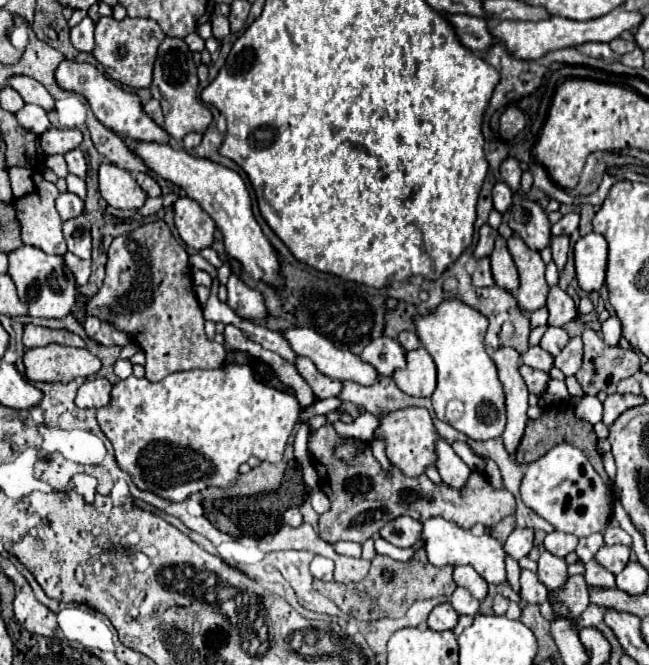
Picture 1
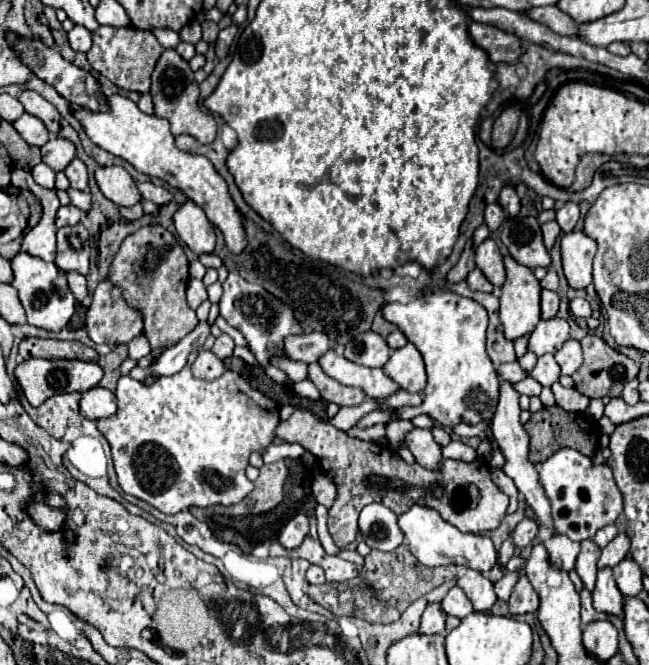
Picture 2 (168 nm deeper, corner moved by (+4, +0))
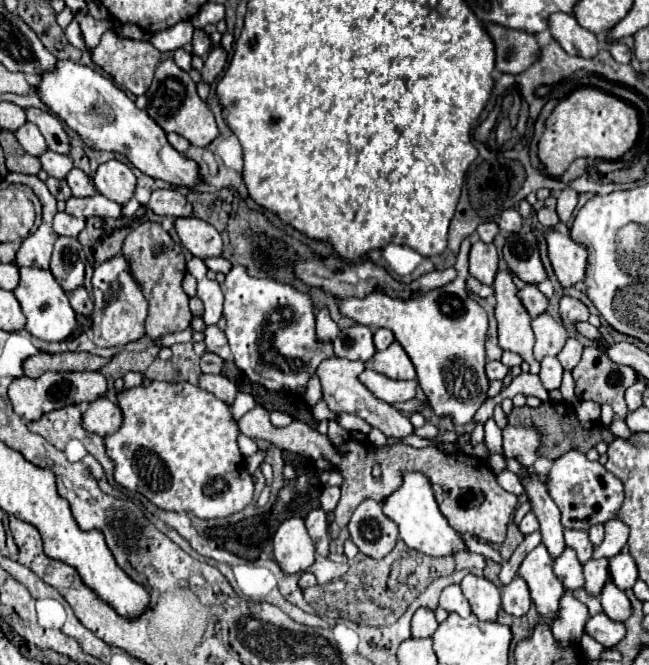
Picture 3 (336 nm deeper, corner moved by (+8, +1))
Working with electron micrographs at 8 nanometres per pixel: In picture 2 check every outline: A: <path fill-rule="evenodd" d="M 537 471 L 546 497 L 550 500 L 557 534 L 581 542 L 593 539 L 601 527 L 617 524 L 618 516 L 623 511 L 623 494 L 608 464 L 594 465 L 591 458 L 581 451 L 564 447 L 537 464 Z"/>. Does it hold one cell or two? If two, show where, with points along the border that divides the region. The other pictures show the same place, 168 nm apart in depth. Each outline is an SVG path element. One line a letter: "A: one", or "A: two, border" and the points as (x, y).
A: one

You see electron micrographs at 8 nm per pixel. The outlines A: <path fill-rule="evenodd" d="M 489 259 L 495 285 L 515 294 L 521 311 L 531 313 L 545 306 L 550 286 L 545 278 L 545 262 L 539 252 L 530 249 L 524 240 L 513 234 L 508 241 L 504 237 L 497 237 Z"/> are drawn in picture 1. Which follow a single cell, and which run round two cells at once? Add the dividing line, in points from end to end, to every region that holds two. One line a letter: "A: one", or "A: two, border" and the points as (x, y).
A: two, border (507, 241), (507, 250), (517, 269), (519, 279), (519, 285), (515, 293)

